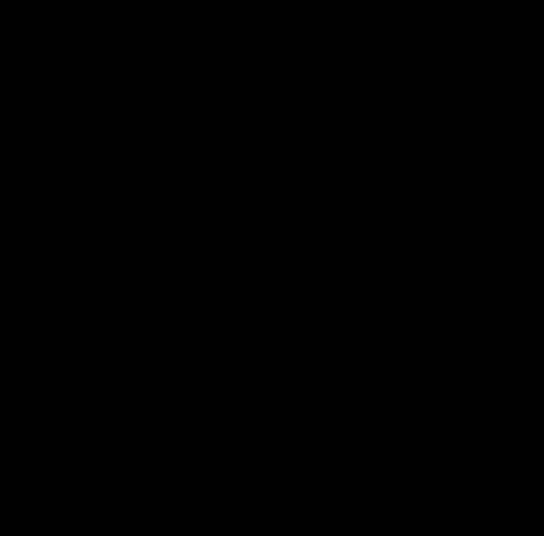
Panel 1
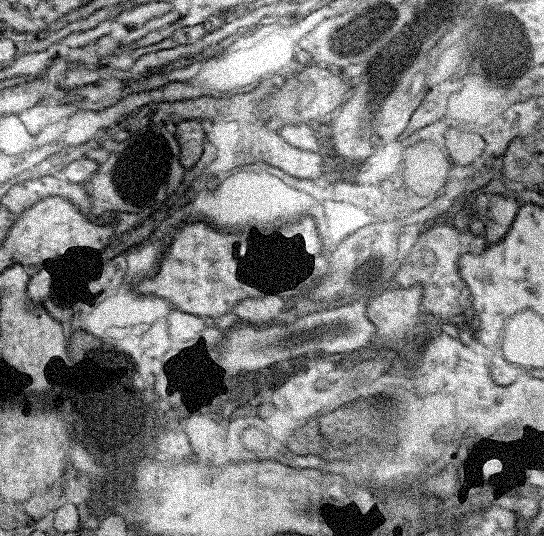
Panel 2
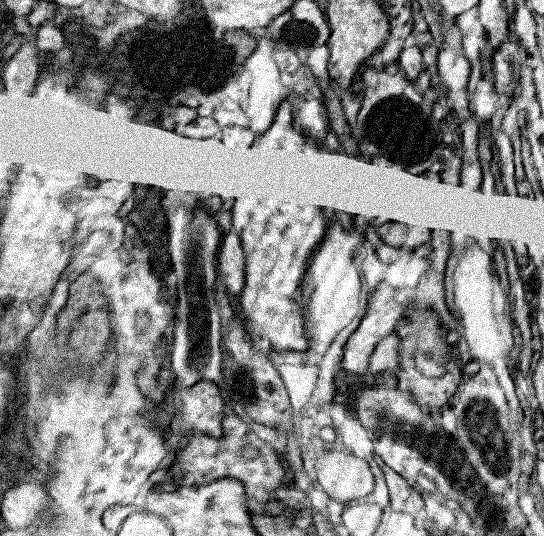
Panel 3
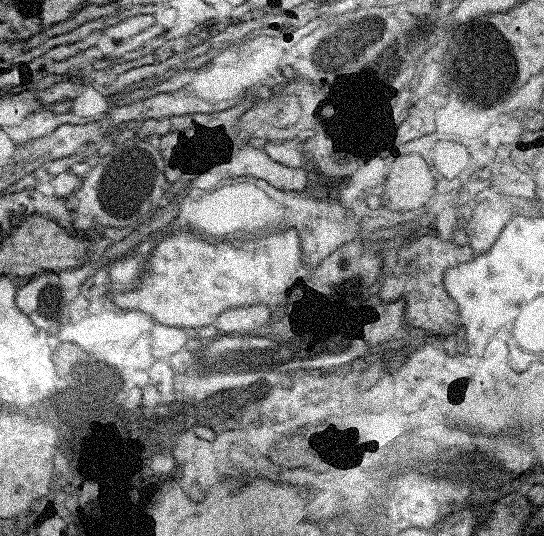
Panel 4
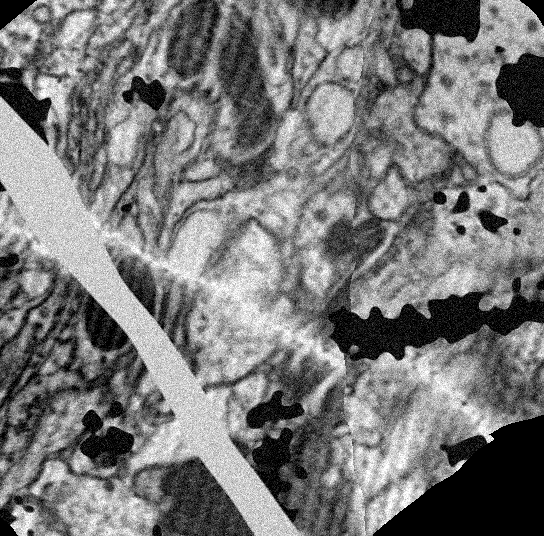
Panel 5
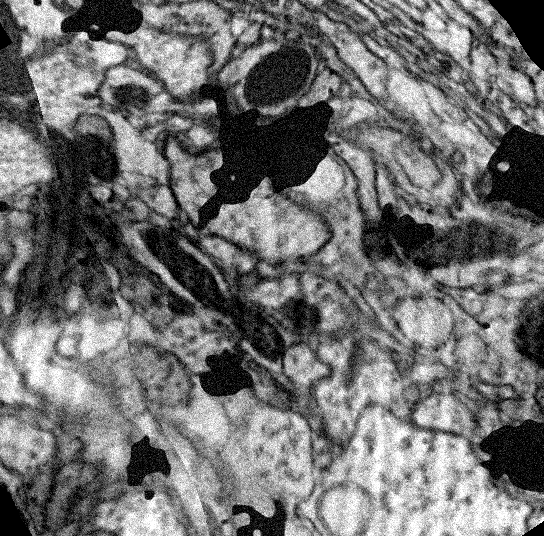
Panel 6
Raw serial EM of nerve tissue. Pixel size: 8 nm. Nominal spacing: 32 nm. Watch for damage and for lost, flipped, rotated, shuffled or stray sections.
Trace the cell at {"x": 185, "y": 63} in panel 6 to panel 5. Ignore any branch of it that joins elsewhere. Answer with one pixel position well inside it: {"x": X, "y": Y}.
{"x": 68, "y": 415}

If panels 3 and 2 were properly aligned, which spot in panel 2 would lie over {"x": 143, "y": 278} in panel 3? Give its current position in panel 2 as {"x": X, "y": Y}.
{"x": 287, "y": 390}

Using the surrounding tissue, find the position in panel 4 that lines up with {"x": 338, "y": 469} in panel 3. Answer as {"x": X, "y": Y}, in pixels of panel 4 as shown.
{"x": 405, "y": 189}

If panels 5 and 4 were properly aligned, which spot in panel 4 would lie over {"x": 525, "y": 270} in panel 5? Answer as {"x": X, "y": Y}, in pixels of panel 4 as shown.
{"x": 464, "y": 431}

